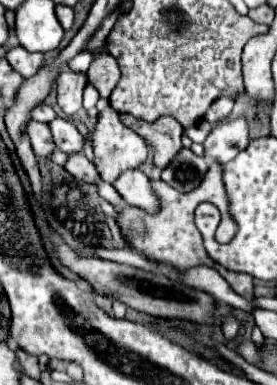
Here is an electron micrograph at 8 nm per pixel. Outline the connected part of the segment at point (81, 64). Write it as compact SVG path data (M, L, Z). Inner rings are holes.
M80 52L76 58L72 58L72 60L68 62L68 68L74 70L74 72L82 72L82 74L86 74L86 72L88 72L88 66L90 66L92 60L94 60L94 54L92 54L92 52Z

